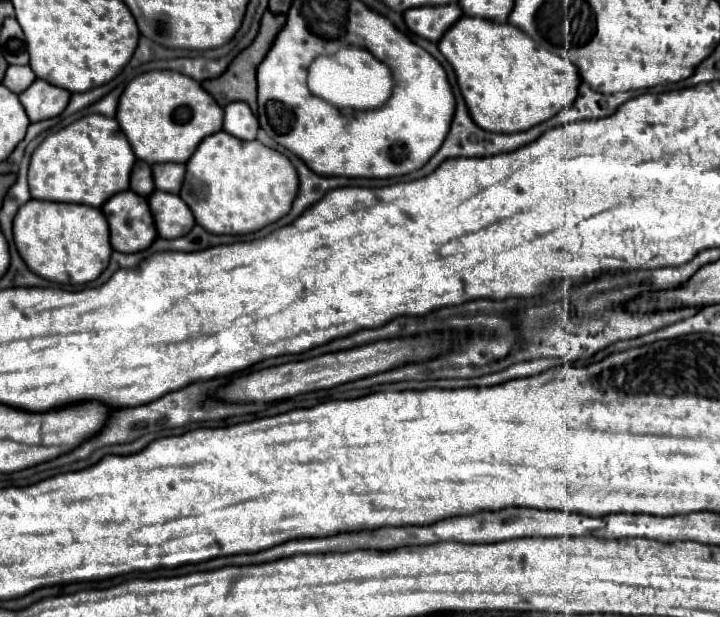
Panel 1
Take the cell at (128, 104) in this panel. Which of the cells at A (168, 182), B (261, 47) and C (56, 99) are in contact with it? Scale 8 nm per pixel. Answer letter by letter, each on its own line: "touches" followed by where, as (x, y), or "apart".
A: touches (167, 163)
B: touches (211, 96)
C: apart

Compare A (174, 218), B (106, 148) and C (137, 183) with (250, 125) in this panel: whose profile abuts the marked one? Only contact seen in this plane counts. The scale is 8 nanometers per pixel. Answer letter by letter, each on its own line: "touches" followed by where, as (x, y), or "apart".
A: apart
B: apart
C: apart

